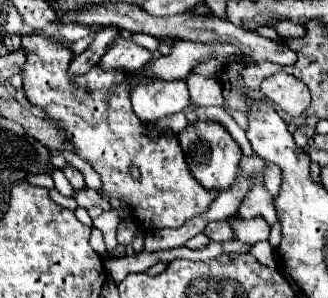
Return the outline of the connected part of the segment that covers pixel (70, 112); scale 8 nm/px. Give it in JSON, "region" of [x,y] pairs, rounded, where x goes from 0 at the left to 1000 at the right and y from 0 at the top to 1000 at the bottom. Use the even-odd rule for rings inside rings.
{"region":[[[70,117],[64,124],[64,164],[76,178],[76,211],[64,218],[70,245],[70,305],[95,352],[125,359],[137,372],[137,393],[149,393],[162,413],[180,413],[180,426],[198,433],[198,453],[210,480],[223,487],[223,507],[277,547],[277,560],[308,594],[308,634],[302,654],[332,674],[338,661],[357,661],[381,674],[399,701],[405,735],[430,755],[442,775],[503,768],[503,762],[546,762],[582,728],[625,715],[631,695],[649,681],[668,641],[637,641],[601,614],[601,601],[582,587],[558,500],[546,493],[540,453],[521,440],[491,446],[479,460],[454,460],[454,440],[466,426],[436,426],[424,399],[412,399],[412,372],[399,359],[399,292],[387,292],[387,245],[381,232],[314,232],[290,218],[247,258],[210,252],[210,218],[223,198],[223,171],[210,151],[155,138],[131,117]],[[418,554],[430,574],[424,601],[405,601],[393,581],[393,560]]]}

